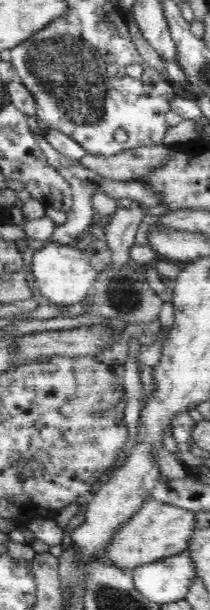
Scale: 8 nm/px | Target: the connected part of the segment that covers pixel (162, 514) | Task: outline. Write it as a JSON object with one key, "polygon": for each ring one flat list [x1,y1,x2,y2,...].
{"polygon":[[148,498,138,512,132,515,115,531,111,542,107,544,106,556,119,569,131,572,137,566,172,557,184,552,190,546,190,536,194,534,194,511,189,511,172,504,164,504]]}

